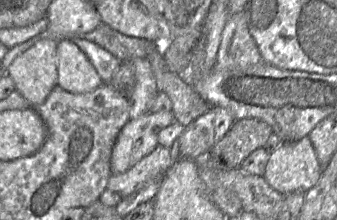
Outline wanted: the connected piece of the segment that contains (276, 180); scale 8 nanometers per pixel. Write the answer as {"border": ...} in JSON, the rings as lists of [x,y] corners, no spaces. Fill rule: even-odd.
{"border":[[[309,139],[283,144],[271,150],[265,180],[278,193],[286,196],[313,188],[320,178],[320,163]]]}

